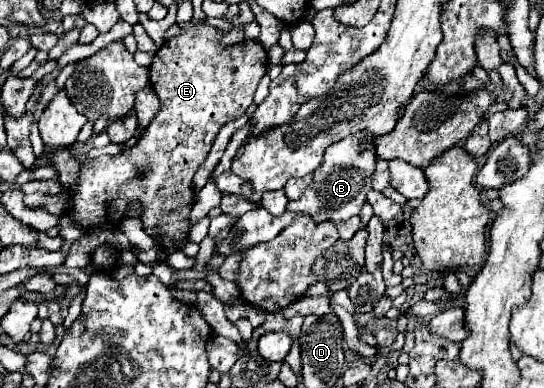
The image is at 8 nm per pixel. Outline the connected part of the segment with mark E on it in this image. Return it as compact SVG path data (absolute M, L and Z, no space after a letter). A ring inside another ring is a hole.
M199 25L193 29L183 29L179 35L161 45L151 63L151 87L161 101L159 113L153 117L145 133L139 137L139 143L127 149L123 155L109 157L99 155L95 159L85 159L77 187L71 189L71 209L69 217L73 223L83 227L85 231L95 231L101 227L119 225L125 219L125 209L131 201L139 199L143 205L141 221L147 235L157 235L161 243L167 247L169 243L181 241L189 229L189 211L195 201L195 191L191 187L193 175L207 159L207 153L219 133L219 129L237 117L241 117L247 107L253 103L253 93L267 73L267 51L257 39L245 39L245 43L221 45L221 37L225 33L211 25ZM135 167L145 169L145 177L137 177Z

